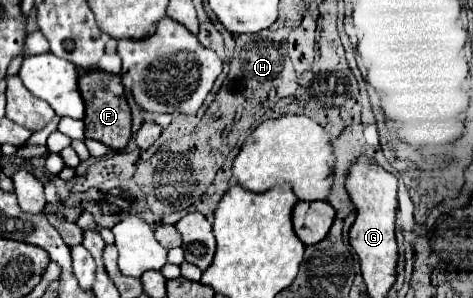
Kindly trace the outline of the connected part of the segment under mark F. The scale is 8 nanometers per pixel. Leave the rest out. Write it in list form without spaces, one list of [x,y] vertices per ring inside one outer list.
[[[89,71],[79,77],[81,95],[85,99],[85,137],[97,139],[111,149],[125,149],[131,139],[131,109],[125,101],[125,89],[119,75],[107,75],[103,71]]]

